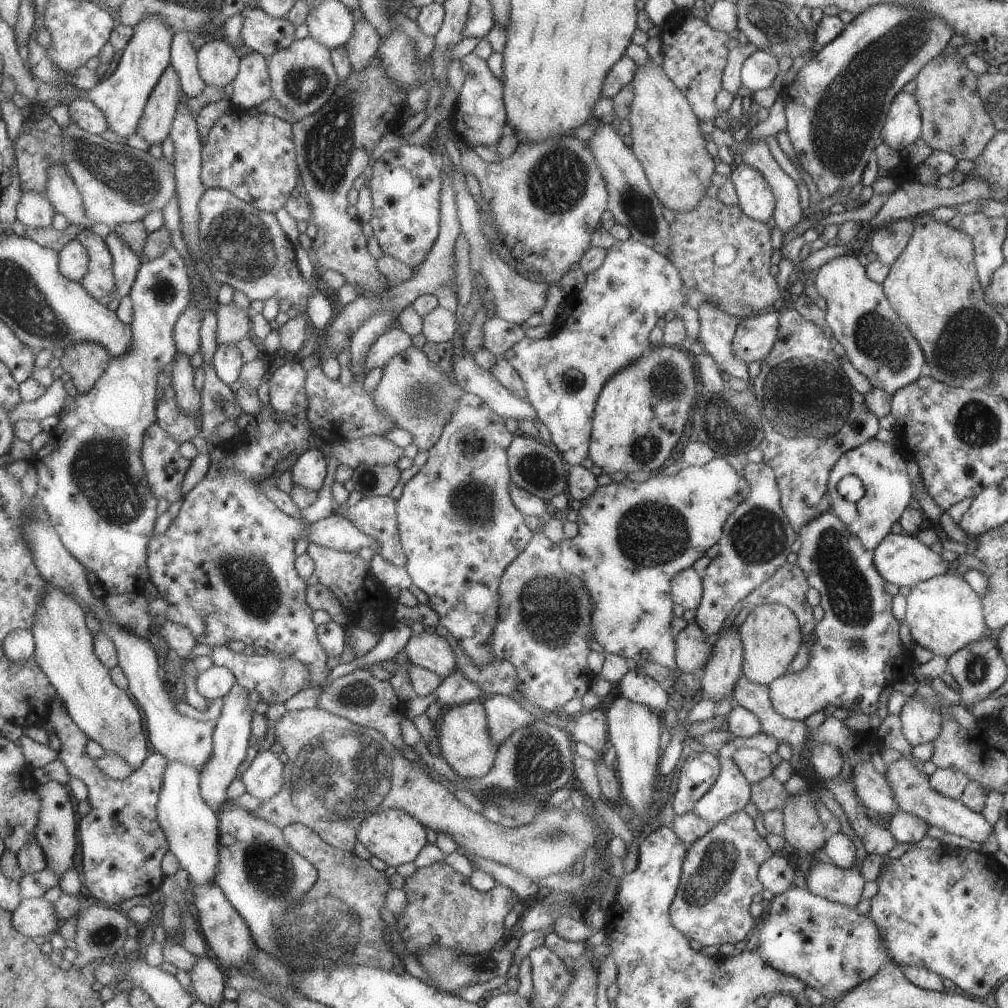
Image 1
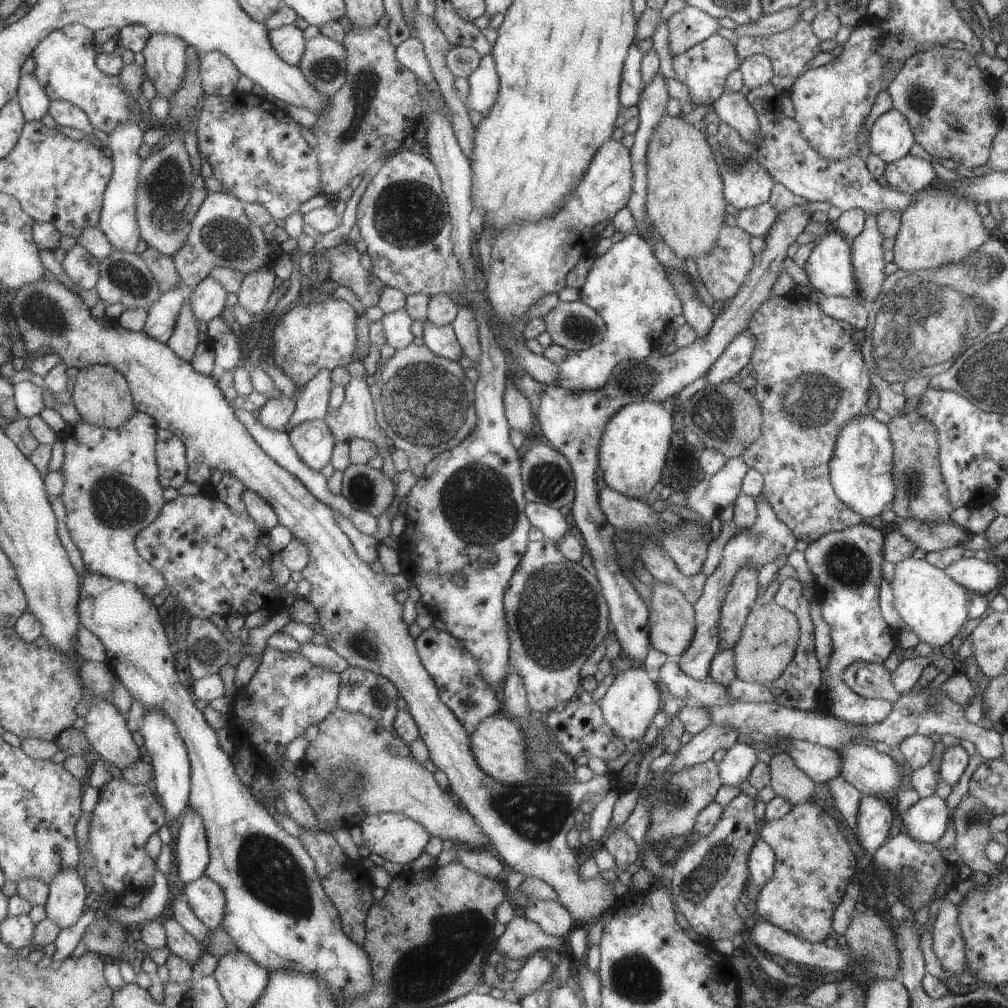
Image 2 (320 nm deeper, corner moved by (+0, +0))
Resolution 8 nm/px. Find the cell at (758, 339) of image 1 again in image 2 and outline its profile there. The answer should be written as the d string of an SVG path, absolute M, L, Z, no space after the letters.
M748 329L741 330L721 352L721 356L713 362L704 375L707 384L717 385L722 381L731 381L738 373L747 367L755 347L755 338Z

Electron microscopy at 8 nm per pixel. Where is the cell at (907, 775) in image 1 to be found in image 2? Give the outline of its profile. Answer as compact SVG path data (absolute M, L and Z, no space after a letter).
M845 744L839 750L841 758L841 770L838 776L843 776L861 796L878 796L886 801L894 801L897 798L897 790L902 784L898 764L887 754L881 754L873 748L873 745Z

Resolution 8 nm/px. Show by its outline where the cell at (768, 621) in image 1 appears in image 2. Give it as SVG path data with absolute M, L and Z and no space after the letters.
M772 600L764 606L756 606L747 616L740 639L731 649L734 654L735 676L747 683L768 685L774 682L791 662L798 637L798 620L791 612Z

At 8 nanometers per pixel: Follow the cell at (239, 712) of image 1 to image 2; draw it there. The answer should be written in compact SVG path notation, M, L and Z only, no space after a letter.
M191 808L184 817L177 841L178 874L184 886L206 876L211 863L208 831L201 814Z

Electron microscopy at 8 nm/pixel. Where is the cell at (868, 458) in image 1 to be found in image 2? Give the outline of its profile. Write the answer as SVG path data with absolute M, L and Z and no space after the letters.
M857 416L851 418L837 434L833 456L829 460L829 480L837 499L847 509L863 518L868 523L874 516L879 516L893 502L893 446L889 441L889 430L885 424L877 422L873 416Z

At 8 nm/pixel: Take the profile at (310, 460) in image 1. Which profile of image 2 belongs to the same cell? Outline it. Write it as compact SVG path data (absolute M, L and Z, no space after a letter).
M324 419L309 420L299 424L290 438L299 458L311 468L320 472L331 462L336 436L325 426Z

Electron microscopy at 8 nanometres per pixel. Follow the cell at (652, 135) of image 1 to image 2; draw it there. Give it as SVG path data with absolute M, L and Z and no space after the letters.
M670 110L661 114L661 120L653 126L645 148L646 218L655 226L659 238L683 261L707 254L724 224L726 201L712 143L697 125L685 122L683 115Z

